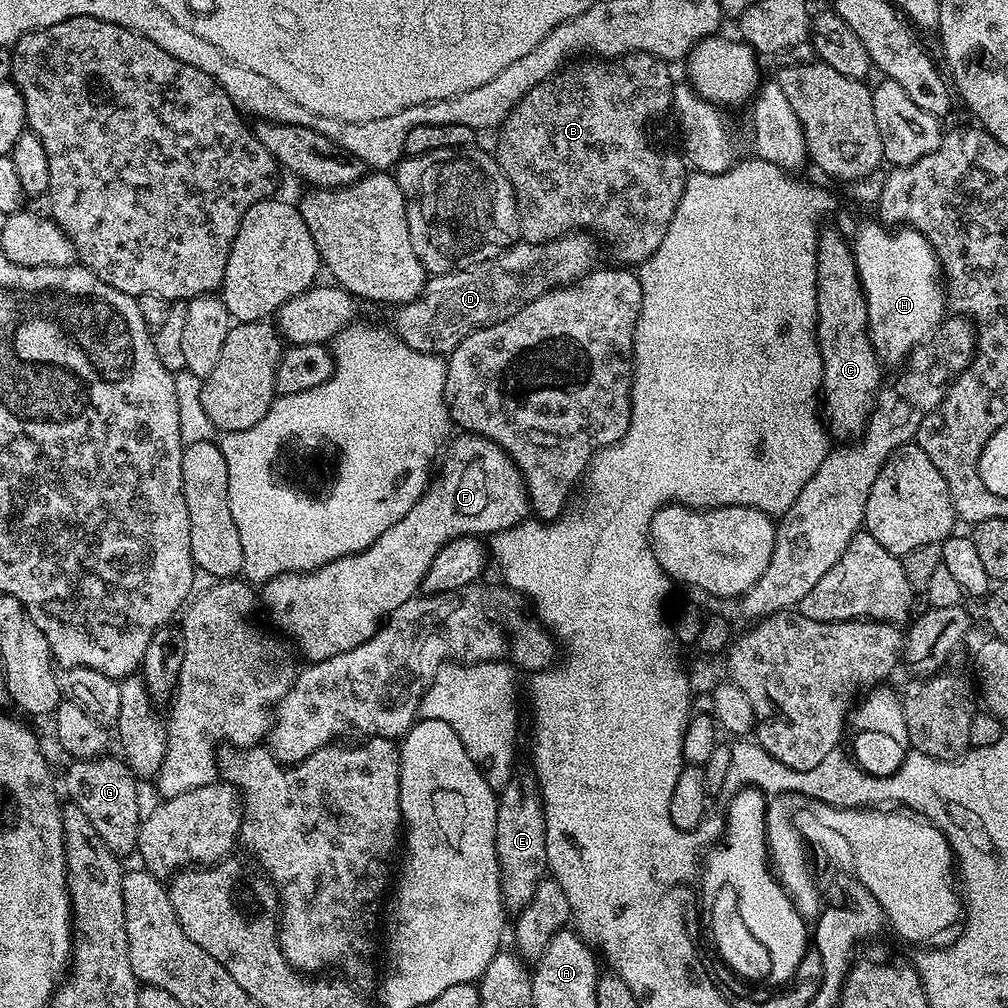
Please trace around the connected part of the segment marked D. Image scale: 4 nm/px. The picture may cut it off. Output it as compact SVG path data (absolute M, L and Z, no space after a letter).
M587 231L571 232L545 244L517 242L511 248L507 248L501 256L495 256L492 260L463 268L457 272L432 276L425 283L418 298L414 298L408 304L401 304L395 309L394 331L402 342L406 342L408 348L425 352L431 356L443 357L445 354L453 352L458 346L458 342L462 342L462 338L470 338L470 334L474 334L474 330L482 330L486 326L506 322L506 318L518 314L518 310L522 310L522 306L534 302L534 298L555 288L564 288L588 275L598 264L595 243L597 244L597 241Z

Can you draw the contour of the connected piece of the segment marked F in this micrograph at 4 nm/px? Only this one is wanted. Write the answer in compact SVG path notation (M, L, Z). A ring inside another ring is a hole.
M460 434L454 440L447 445L448 453L447 448L443 453L444 465L441 466L440 473L438 468L418 502L414 502L410 510L393 520L390 530L386 530L386 534L379 536L370 546L360 552L350 552L346 556L329 559L311 572L283 572L272 580L263 581L262 608L263 611L264 608L268 611L268 616L272 619L271 627L281 628L276 630L291 641L295 651L301 657L305 656L305 661L329 660L334 658L334 654L346 654L346 650L362 646L362 642L369 640L380 625L391 617L392 612L402 606L402 602L412 599L421 591L426 570L430 570L434 556L448 541L460 536L484 538L489 534L505 532L515 524L523 524L529 519L530 505L524 475L506 454L506 450L486 438L471 434Z

